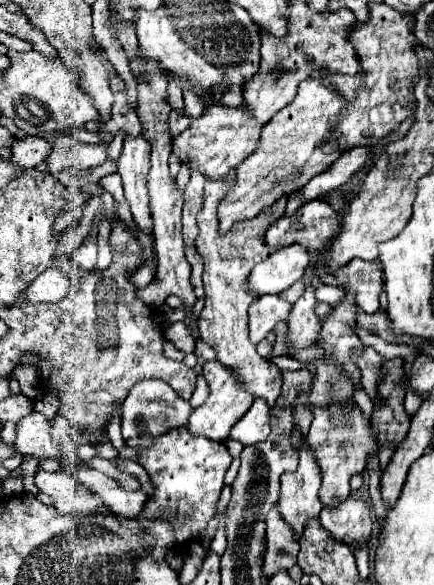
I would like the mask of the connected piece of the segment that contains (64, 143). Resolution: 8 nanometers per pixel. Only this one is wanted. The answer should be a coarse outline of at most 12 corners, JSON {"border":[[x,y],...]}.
{"border":[[70,135],[54,139],[50,173],[90,169],[106,161],[108,143],[88,145]]}

